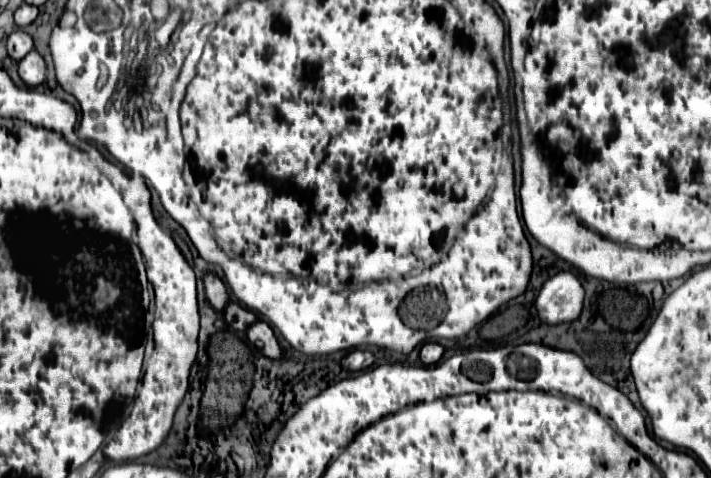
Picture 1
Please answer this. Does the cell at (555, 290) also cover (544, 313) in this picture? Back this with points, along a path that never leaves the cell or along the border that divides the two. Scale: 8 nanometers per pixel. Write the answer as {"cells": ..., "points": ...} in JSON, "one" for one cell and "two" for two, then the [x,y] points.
{"cells":"one","points":[[544,300]]}

